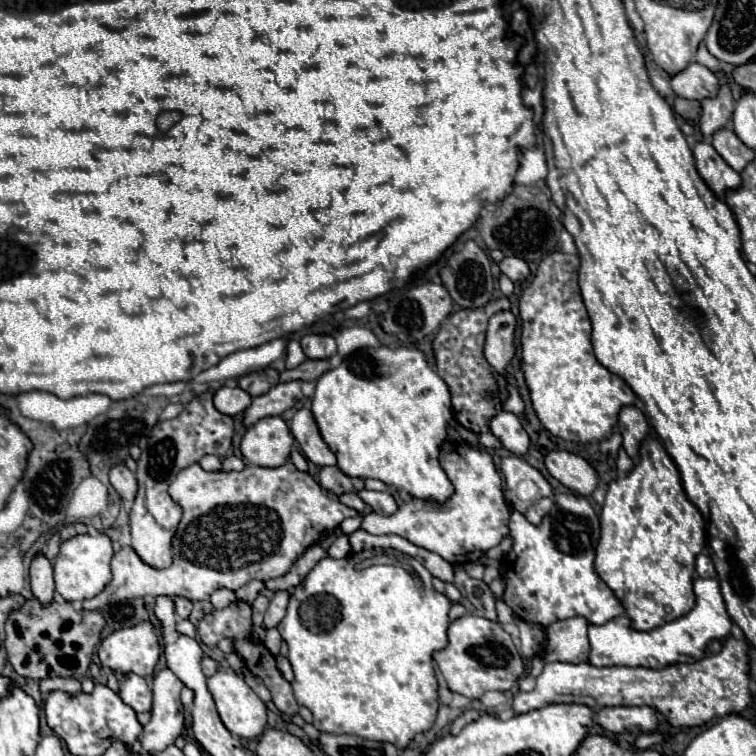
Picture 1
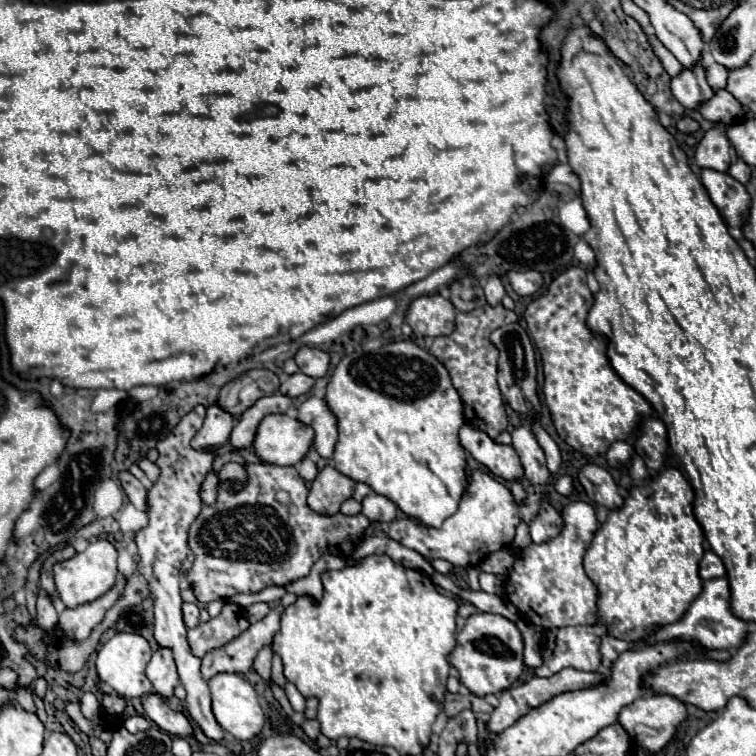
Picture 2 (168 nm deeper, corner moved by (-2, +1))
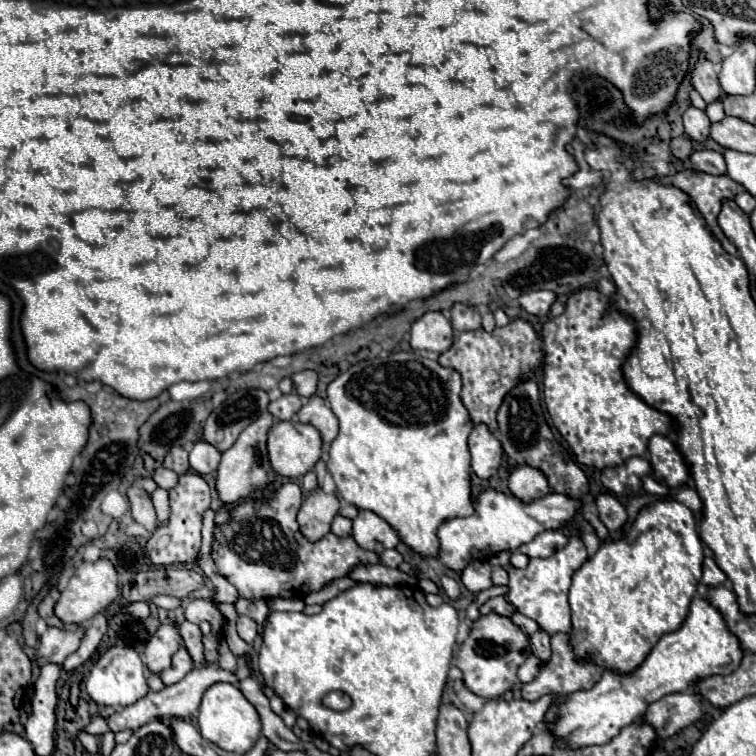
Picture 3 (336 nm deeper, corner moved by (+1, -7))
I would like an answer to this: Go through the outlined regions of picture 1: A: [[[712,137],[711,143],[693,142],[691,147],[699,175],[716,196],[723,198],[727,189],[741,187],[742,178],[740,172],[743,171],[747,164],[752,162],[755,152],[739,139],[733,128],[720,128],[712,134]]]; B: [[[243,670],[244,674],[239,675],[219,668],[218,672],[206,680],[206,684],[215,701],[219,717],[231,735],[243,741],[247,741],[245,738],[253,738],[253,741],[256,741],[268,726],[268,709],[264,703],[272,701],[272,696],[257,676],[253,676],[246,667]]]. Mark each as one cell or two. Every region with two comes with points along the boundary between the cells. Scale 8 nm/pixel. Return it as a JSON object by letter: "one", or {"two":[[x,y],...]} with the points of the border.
{"A":{"two":[[711,143],[712,147],[739,173]]},"B":{"two":[[243,675],[246,683],[264,702]]}}

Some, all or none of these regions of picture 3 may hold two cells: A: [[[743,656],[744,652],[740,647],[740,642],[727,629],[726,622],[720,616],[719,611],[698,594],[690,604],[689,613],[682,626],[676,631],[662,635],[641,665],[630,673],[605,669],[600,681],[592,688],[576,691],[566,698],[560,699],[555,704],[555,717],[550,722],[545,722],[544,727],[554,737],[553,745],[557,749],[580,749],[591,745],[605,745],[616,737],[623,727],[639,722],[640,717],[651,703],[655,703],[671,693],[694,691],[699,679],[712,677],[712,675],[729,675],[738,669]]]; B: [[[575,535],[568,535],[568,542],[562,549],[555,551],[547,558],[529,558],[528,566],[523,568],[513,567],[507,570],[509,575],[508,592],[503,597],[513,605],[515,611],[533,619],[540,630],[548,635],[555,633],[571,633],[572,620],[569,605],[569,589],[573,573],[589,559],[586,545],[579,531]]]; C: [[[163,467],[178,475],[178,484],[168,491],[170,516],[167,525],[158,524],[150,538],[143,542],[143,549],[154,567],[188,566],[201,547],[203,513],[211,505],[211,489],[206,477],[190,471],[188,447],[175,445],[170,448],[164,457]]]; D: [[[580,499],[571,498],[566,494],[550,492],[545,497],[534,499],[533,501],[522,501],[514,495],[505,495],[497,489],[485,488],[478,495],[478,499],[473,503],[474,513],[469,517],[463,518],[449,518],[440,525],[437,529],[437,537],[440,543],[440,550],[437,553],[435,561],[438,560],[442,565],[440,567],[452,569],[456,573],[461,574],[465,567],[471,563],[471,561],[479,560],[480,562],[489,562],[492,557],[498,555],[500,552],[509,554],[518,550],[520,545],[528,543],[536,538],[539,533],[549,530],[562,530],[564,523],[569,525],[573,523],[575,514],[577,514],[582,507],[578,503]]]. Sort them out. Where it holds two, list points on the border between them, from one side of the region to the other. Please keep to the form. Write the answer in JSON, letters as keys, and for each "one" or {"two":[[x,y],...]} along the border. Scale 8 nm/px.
{"A":"one","B":"one","C":"one","D":"one"}

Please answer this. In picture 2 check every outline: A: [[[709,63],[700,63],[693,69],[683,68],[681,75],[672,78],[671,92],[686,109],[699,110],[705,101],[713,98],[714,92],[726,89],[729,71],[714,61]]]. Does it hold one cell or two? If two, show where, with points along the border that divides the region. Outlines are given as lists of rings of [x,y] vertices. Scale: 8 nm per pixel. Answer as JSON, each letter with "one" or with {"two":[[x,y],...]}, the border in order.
{"A":{"two":[[705,65],[706,82],[714,91]]}}

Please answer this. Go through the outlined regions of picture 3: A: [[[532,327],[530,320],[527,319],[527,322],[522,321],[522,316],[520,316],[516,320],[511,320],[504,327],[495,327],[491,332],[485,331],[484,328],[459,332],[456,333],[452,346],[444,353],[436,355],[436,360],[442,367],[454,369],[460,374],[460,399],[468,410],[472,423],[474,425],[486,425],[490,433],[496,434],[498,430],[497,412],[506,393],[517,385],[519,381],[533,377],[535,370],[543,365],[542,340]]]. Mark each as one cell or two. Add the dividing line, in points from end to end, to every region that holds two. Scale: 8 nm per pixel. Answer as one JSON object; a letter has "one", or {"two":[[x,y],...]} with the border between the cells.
{"A":"one"}

